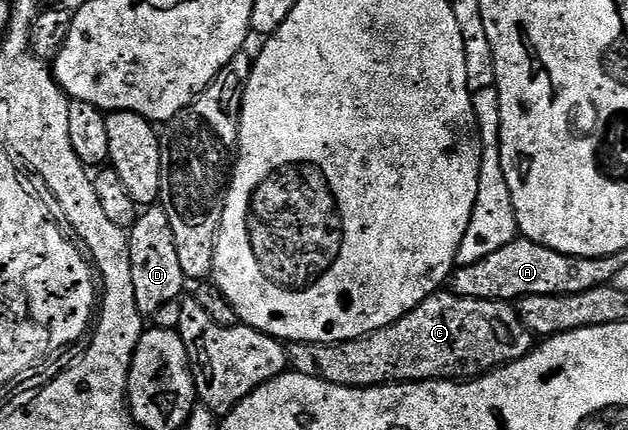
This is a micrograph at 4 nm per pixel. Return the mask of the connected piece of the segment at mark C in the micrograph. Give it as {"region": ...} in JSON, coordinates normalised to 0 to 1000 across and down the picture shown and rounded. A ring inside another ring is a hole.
{"region":[[[701,677],[697,681],[688,681],[685,691],[678,691],[669,709],[658,714],[658,723],[651,723],[639,742],[632,742],[600,770],[588,770],[568,788],[538,793],[529,802],[505,798],[503,793],[473,793],[459,800],[455,816],[462,856],[471,867],[492,872],[498,881],[511,881],[513,886],[522,886],[543,900],[584,905],[589,895],[634,895],[645,886],[737,886],[739,881],[755,881],[782,865],[783,858],[795,858],[799,849],[809,849],[818,840],[830,837],[838,821],[846,819],[847,809],[849,777],[842,770],[842,760],[836,760],[836,751],[830,751],[825,716],[818,707],[804,700],[768,700],[766,695],[753,695],[752,691],[731,691],[726,681],[717,677]]]}

